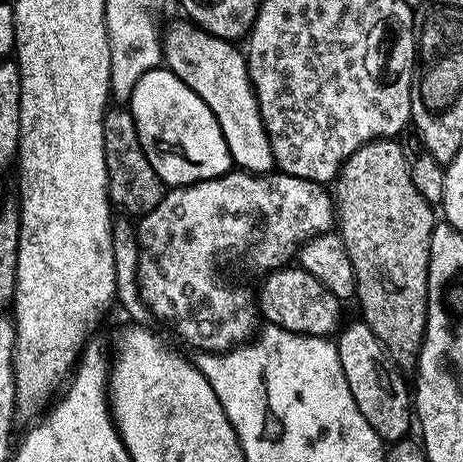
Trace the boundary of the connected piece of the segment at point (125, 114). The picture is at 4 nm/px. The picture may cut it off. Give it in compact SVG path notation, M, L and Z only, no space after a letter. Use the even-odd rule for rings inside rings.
M112 107L104 114L104 151L108 172L108 200L113 206L135 215L146 214L158 207L164 198L166 186L154 167L150 167L150 159L146 159L146 151L142 151L136 124L127 108Z

